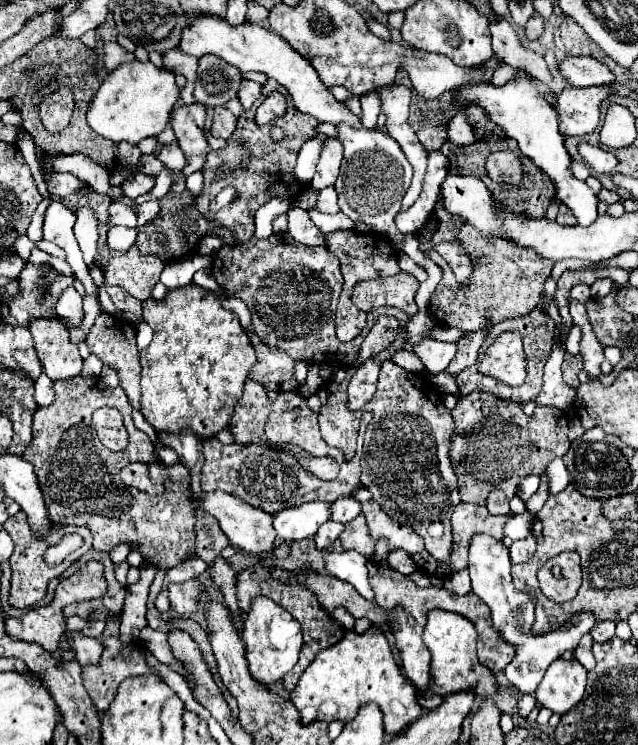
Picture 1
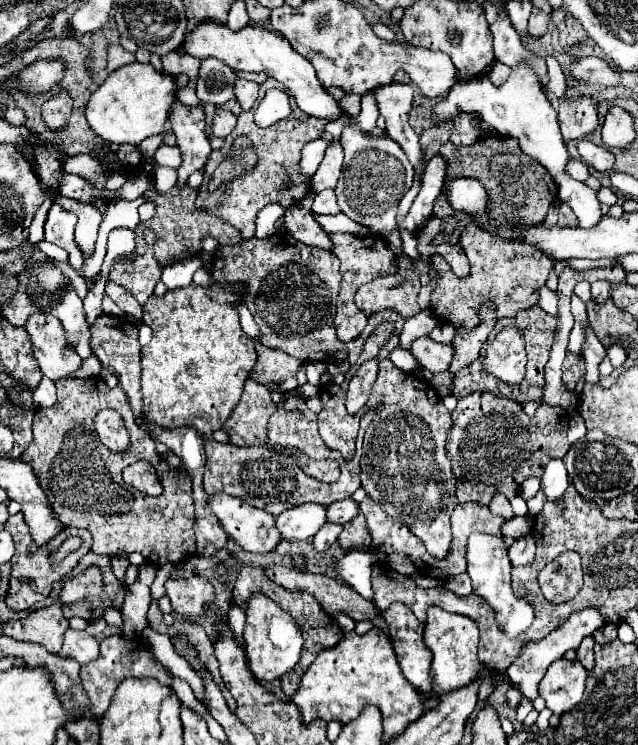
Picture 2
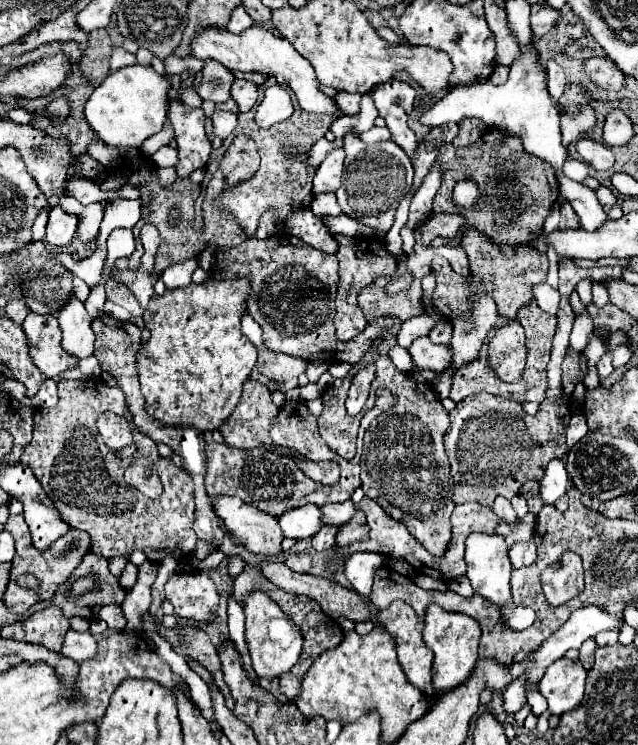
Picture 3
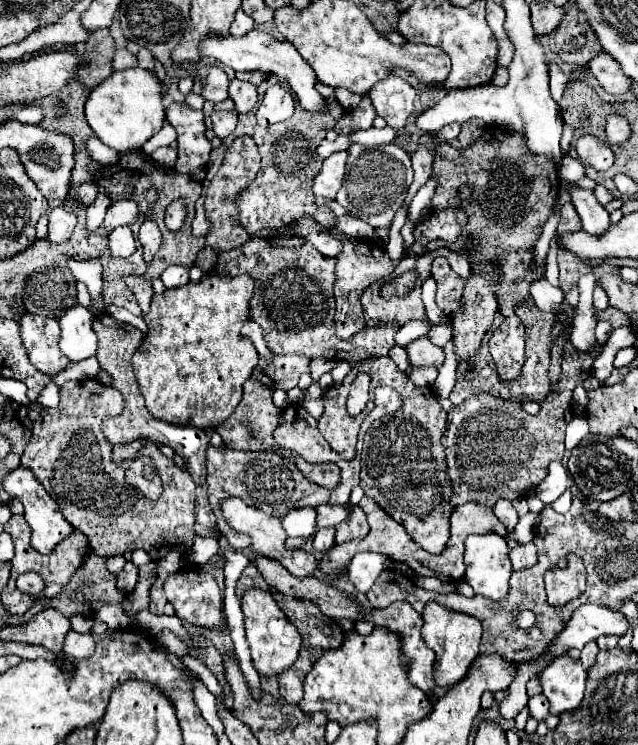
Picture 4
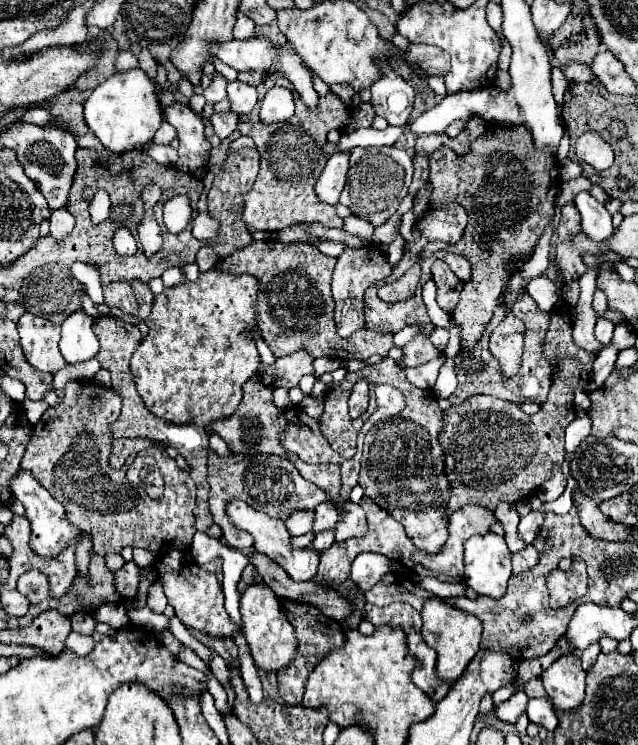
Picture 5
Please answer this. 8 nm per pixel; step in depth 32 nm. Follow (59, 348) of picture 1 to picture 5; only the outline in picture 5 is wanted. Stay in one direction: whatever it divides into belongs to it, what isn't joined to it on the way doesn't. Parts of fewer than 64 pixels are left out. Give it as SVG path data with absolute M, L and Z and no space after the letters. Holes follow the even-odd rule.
M24 312L18 320L18 332L24 356L36 370L56 374L66 366L66 360L58 350L60 328L50 320Z

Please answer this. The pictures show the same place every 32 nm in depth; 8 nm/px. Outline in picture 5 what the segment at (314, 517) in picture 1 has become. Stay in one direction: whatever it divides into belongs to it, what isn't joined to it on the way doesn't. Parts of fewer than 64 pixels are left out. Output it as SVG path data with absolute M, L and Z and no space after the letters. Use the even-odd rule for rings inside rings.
M304 510L304 512L294 512L288 520L286 520L286 528L290 530L292 536L300 536L300 534L308 534L312 532L312 510Z

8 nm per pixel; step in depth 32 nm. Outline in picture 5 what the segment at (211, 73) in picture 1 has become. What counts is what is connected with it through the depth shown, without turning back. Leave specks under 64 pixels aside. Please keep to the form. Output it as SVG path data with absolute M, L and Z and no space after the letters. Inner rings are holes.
M214 72L214 80L212 80L212 84L202 92L202 94L204 94L204 98L206 98L206 102L216 104L216 102L224 100L224 98L226 98L226 86L228 86L226 78L224 78L222 74Z

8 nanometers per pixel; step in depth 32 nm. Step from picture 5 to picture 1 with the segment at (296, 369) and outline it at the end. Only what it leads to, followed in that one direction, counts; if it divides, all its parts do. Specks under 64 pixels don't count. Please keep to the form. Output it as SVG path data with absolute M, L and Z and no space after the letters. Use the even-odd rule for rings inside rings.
M248 334L248 336L252 340L256 356L258 356L248 378L266 386L266 390L274 390L274 392L296 390L298 388L298 382L294 378L296 360L292 360L282 350L274 350L274 348L262 344L262 340L256 334Z

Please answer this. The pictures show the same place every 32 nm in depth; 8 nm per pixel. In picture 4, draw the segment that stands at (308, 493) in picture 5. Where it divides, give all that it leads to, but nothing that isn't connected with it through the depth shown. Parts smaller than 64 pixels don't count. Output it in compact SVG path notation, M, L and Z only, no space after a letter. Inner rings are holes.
M208 448L208 494L210 494L210 508L216 514L216 520L222 518L220 504L224 498L238 496L248 506L260 508L262 512L270 516L284 518L288 510L292 508L306 508L306 506L320 506L330 502L332 492L328 488L320 488L314 482L306 480L294 462L288 458L274 454L274 452L240 452L230 448Z

